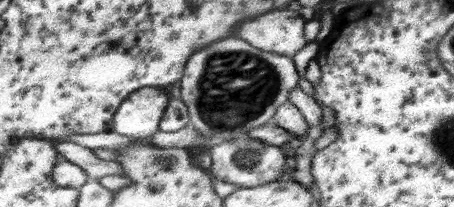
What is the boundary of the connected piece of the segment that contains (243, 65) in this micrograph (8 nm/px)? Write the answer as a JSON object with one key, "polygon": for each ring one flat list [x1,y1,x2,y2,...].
{"polygon":[[228,36,208,44,188,58,180,78,181,101,187,106,189,125,208,139,208,147,213,147,228,140,238,140,254,128,270,122,276,108,288,102,290,92,299,86,298,80,300,73,296,70,293,57,260,50,242,38]]}

